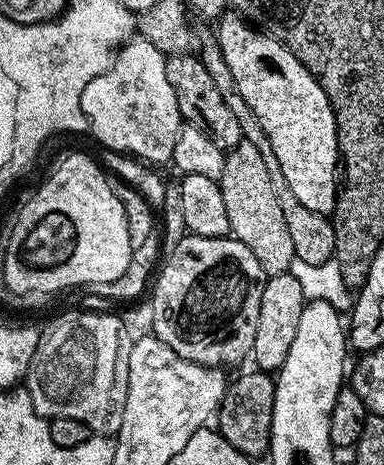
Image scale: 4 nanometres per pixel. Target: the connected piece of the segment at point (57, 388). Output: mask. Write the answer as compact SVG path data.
M63 311L51 319L40 333L36 353L29 362L25 390L33 401L33 409L45 420L73 417L81 421L96 435L118 436L121 417L125 417L125 397L129 393L129 353L133 335L115 315L102 315L99 311Z

